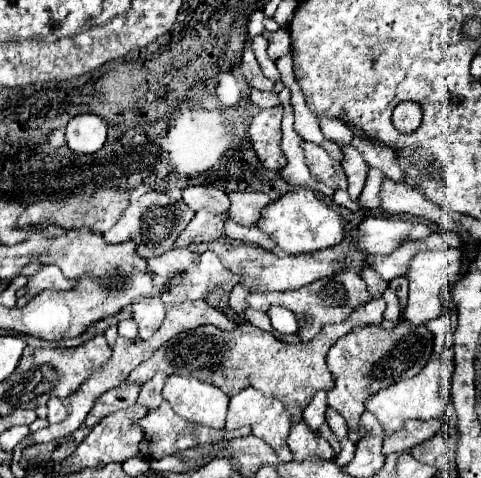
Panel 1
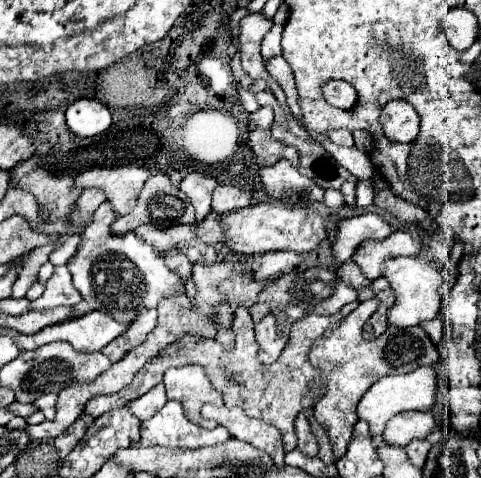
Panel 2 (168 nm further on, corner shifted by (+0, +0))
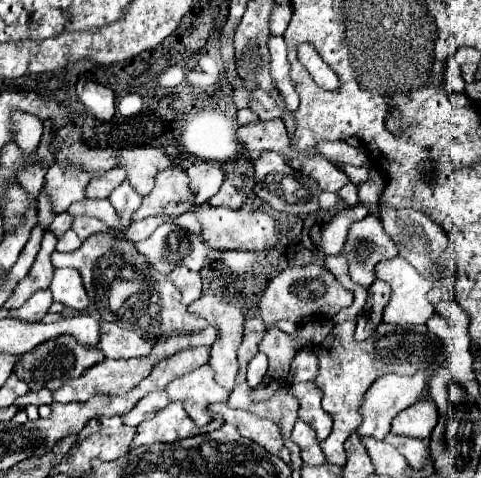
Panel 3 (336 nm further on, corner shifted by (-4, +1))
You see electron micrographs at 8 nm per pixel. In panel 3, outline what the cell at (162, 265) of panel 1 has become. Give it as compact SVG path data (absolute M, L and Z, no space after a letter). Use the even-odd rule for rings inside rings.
M176 267L168 277L180 289L182 303L184 305L190 305L192 301L196 301L200 297L202 281L200 281L200 275L198 273L194 273L194 271L186 269L186 267Z

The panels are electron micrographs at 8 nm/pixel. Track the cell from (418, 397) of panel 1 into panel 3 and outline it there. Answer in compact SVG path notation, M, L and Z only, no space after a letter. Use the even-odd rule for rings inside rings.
M418 371L410 377L402 377L402 375L384 375L378 381L374 381L370 385L370 391L364 393L362 405L360 405L360 415L362 415L362 423L358 427L358 435L370 435L374 439L384 439L390 431L390 423L394 419L394 415L398 415L400 411L404 411L406 407L414 405L416 401L422 399L424 387L426 387L426 373Z

